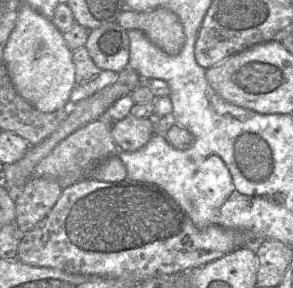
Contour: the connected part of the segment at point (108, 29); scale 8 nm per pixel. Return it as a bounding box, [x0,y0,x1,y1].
[84,22,130,73]

